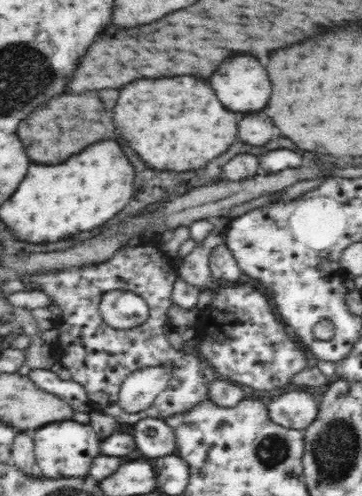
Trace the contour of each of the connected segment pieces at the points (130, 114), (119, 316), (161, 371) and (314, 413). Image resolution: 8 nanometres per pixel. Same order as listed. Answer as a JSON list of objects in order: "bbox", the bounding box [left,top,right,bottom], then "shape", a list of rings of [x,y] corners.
[{"bbox":[114,76,236,174],"shape":[[[192,76],[132,82],[120,92],[114,114],[114,124],[118,126],[118,130],[122,128],[122,138],[128,142],[128,146],[146,166],[158,172],[180,174],[188,170],[200,170],[214,158],[222,156],[236,140],[236,116],[218,102],[214,90],[206,82],[196,80]]]},{"bbox":[100,290,149,327],"shape":[[[115,290],[102,296],[100,311],[108,323],[118,327],[131,327],[144,322],[149,306],[146,299],[136,293]]]},{"bbox":[116,366,169,414],"shape":[[[165,366],[133,370],[121,382],[116,402],[126,414],[145,412],[167,387],[168,381],[169,368]]]},{"bbox":[269,390,321,430],"shape":[[[288,390],[269,403],[270,417],[282,426],[305,430],[318,418],[321,397],[312,390]]]}]

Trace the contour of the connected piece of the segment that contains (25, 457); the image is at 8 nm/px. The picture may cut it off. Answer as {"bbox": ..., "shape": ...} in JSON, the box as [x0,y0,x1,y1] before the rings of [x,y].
{"bbox":[10,429,44,479],"shape":[[[20,429],[11,446],[10,461],[20,467],[28,478],[44,479],[44,473],[36,460],[33,448],[34,429]]]}

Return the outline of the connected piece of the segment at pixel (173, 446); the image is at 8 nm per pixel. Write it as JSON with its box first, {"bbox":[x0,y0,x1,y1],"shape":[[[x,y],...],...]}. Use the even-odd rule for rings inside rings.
{"bbox":[134,417,178,458],"shape":[[[146,417],[134,426],[140,452],[150,458],[174,454],[178,448],[178,433],[166,420]]]}

